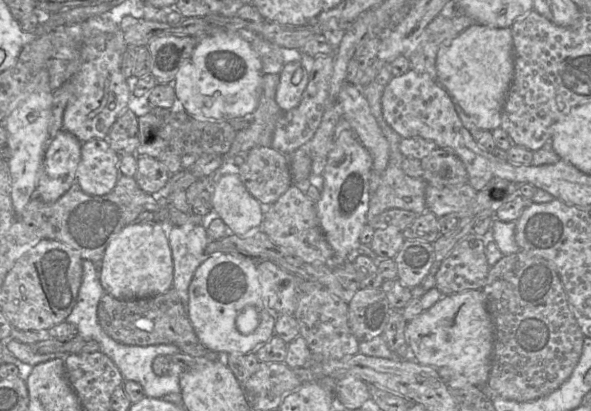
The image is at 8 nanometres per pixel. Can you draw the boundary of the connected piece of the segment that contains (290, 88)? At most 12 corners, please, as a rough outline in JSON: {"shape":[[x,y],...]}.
{"shape":[[300,62],[284,65],[276,102],[282,111],[297,107],[308,85],[305,69],[301,82],[293,74]]}

